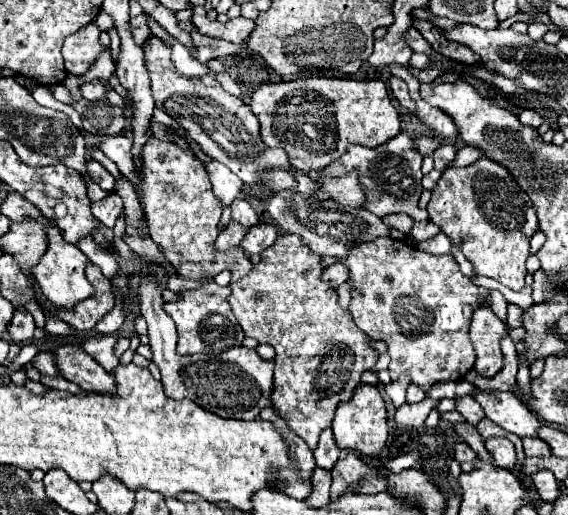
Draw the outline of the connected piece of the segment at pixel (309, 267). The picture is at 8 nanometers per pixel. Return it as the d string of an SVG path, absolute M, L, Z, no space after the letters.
M283 233L261 253L261 261L253 265L247 277L239 279L235 285L229 285L231 295L227 297L231 311L245 335L255 337L259 343L269 343L275 349L277 355L271 393L273 411L287 421L289 429L293 429L309 445L309 449L315 449L321 431L331 427L339 403L351 399L355 387L361 381L361 375L375 369L377 357L377 351L371 349L369 337L353 325L351 313L337 305L337 293L329 287L329 283L321 281L321 273L321 257L313 253L299 235Z

